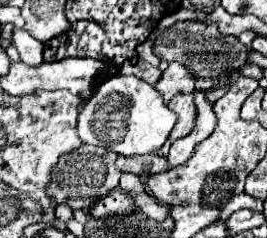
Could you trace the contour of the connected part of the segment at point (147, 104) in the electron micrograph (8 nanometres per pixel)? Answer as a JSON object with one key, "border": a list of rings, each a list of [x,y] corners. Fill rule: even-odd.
{"border":[[[114,75],[94,87],[92,97],[80,107],[76,127],[78,137],[86,145],[96,143],[118,155],[132,157],[158,151],[170,137],[176,119],[176,113],[168,109],[168,105],[162,101],[162,95],[152,85],[136,75]]]}

